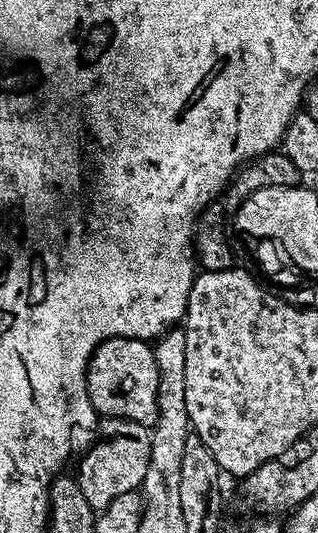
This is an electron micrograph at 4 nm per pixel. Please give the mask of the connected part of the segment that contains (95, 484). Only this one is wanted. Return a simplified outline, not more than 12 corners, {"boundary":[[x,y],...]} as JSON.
{"boundary":[[134,422],[97,442],[75,474],[83,500],[105,510],[140,491],[151,430]]}

